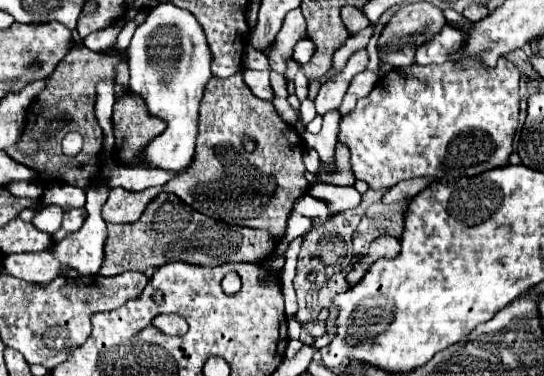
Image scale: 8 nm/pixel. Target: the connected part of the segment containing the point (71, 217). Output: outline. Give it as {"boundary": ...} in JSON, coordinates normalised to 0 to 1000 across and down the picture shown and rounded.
{"boundary":[[[131,556],[131,561],[119,561],[119,572],[116,572],[116,604],[97,625],[97,636],[101,636],[101,641],[112,641],[123,620],[142,614],[142,609],[153,598],[156,577],[160,577],[160,561],[156,561],[156,556]]]}

